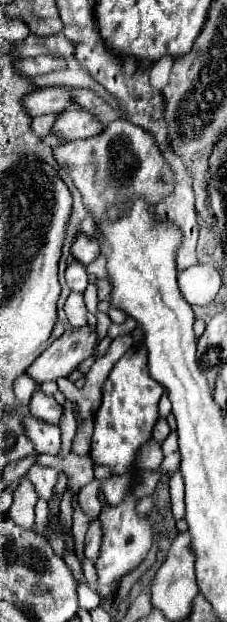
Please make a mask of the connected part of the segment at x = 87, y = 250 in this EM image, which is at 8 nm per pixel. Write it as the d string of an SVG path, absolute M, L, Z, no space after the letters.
M83 232L77 234L73 246L71 246L71 254L81 262L81 264L89 264L99 256L99 242Z

